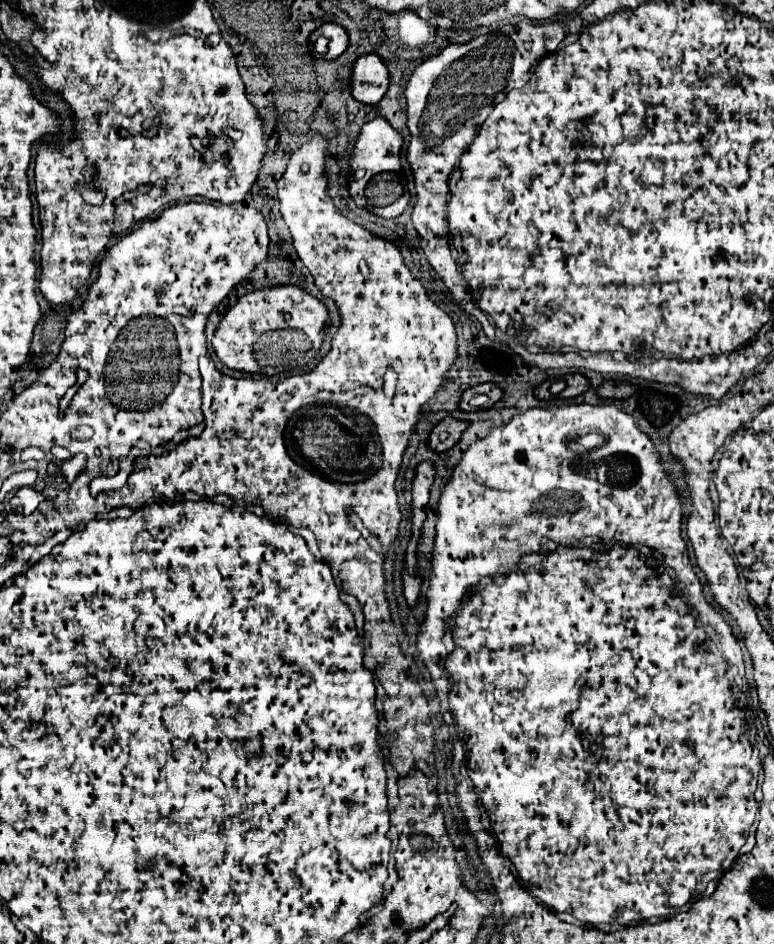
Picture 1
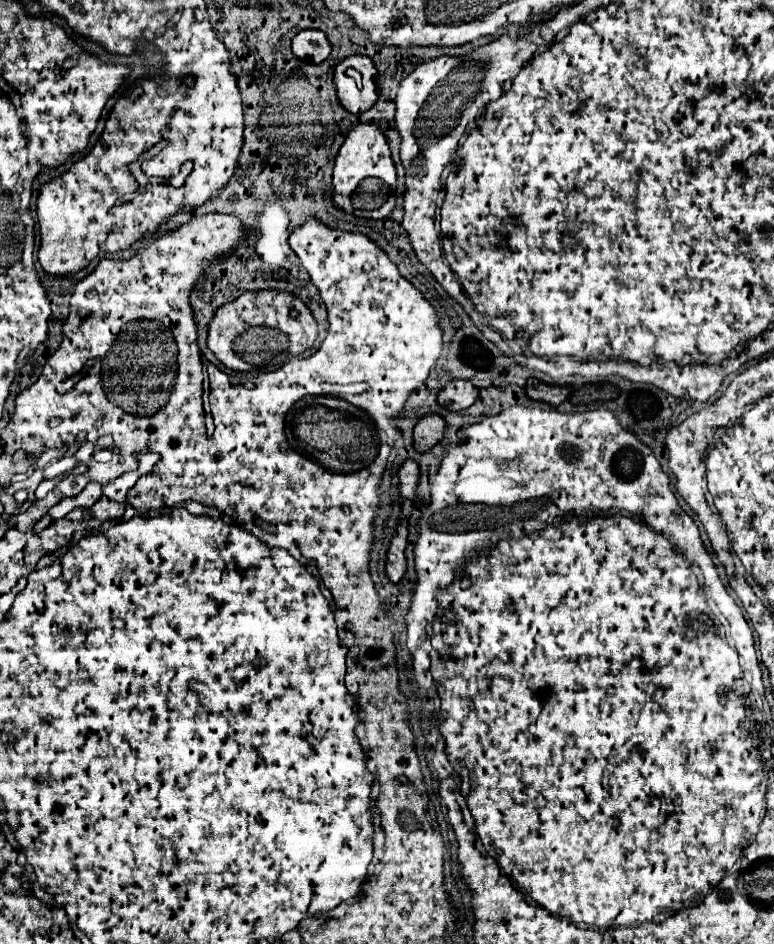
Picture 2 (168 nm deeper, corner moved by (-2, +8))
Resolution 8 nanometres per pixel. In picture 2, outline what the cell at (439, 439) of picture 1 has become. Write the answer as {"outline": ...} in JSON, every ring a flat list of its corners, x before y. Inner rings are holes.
{"outline":[[438,414,422,416,414,426,414,448,418,452,428,452,434,444,440,442,444,426,446,422]]}

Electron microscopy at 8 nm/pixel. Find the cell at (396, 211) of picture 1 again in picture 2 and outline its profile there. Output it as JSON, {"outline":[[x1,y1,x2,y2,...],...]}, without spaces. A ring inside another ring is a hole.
{"outline":[[358,124,356,128,352,128,348,132,348,136,346,136,342,148,339,149,336,160,334,160,332,184,334,184,334,190,332,190,334,208,338,208,346,214,356,214,356,218,366,218,366,220,382,220,392,212,392,208,396,204,396,200,392,196,397,184,396,168,394,168,391,150,388,148,388,140,376,124],[364,178,380,178,382,182,386,182,390,188,390,198,378,210,370,210,370,212,368,210,356,210,354,212,354,208,350,206,350,196]]}

